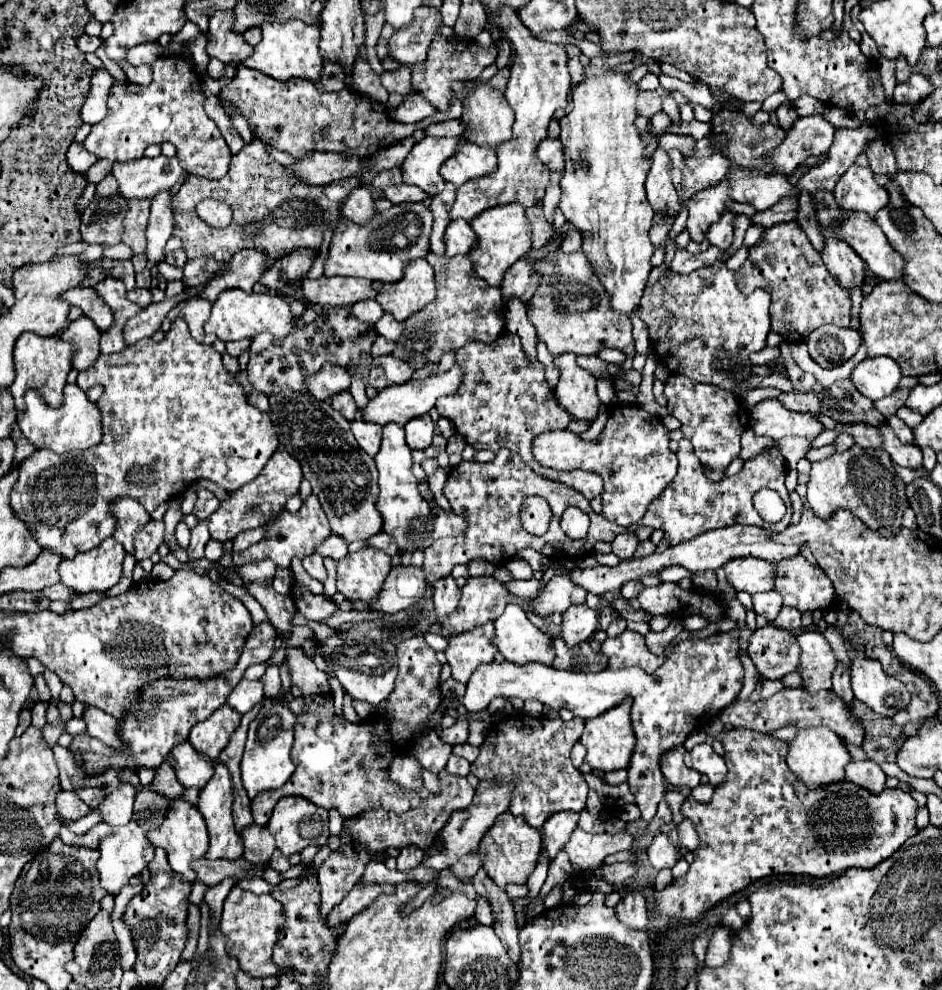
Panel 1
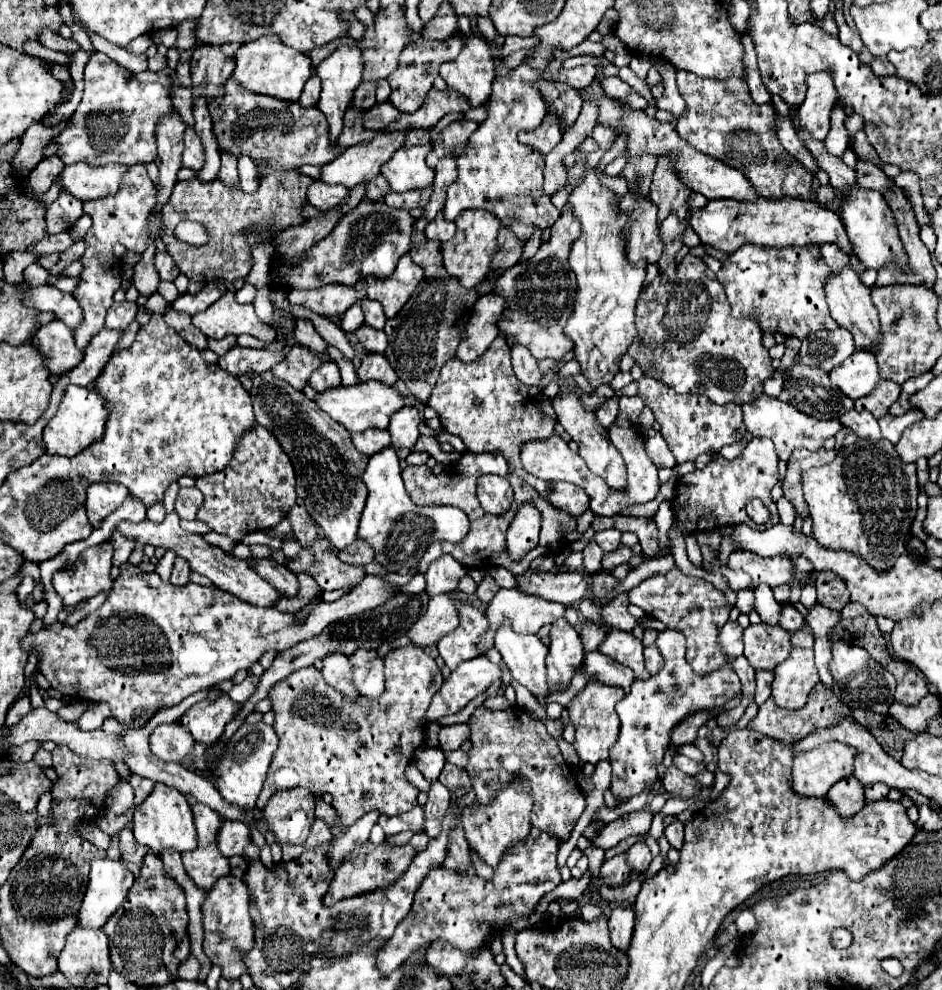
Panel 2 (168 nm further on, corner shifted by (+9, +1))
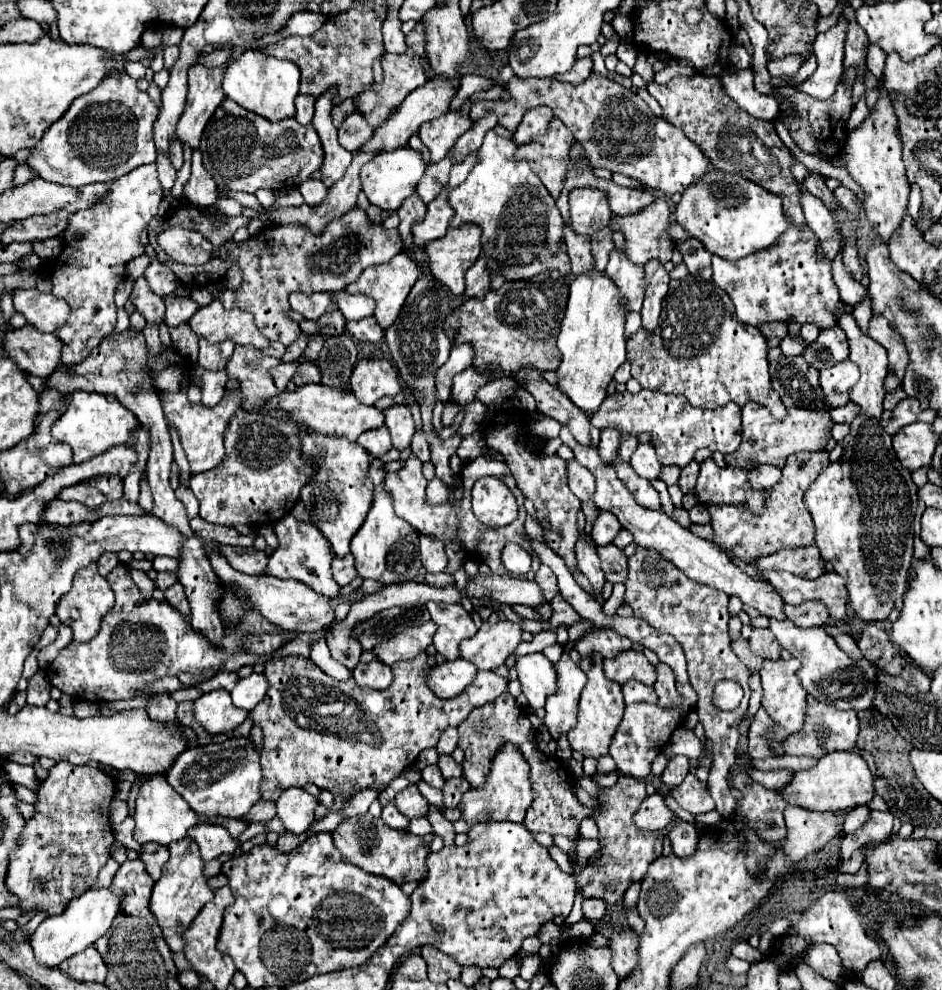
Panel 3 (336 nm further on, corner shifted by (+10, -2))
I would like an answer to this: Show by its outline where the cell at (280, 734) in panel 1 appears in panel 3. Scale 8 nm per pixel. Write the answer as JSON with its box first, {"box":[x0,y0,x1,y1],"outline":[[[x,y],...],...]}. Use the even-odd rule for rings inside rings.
{"box":[166,737,262,819],"outline":[[[232,737],[224,743],[198,745],[178,755],[166,779],[196,813],[208,817],[224,815],[240,819],[256,801],[262,799],[260,751],[250,741],[250,737]]]}

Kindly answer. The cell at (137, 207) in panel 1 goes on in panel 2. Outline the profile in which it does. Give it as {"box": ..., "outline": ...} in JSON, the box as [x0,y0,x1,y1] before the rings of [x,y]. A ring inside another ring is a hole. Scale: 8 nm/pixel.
{"box":[71,164,155,350],"outline":[[[145,164],[129,166],[127,174],[123,176],[123,186],[119,186],[119,192],[115,196],[83,202],[83,212],[91,216],[93,226],[85,236],[85,254],[81,256],[83,270],[79,274],[79,284],[71,292],[83,310],[83,322],[73,330],[75,344],[79,344],[81,350],[103,328],[105,314],[113,304],[113,294],[121,286],[121,260],[113,254],[113,246],[123,244],[126,250],[142,254],[149,242],[147,218],[153,206],[155,206],[155,186],[147,176]]]}

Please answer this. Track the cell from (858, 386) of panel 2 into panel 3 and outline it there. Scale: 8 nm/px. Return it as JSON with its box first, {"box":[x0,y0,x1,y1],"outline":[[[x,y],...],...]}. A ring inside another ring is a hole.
{"box":[820,359,858,407],"outline":[[[850,359],[834,365],[834,369],[822,369],[820,385],[826,393],[826,401],[830,401],[832,407],[846,405],[850,401],[850,389],[858,383],[858,377],[858,365],[854,365]]]}

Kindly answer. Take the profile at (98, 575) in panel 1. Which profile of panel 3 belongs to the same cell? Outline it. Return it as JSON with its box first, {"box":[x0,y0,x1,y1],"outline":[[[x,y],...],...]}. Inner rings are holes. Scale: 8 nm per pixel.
{"box":[56,565,114,643],"outline":[[[96,565],[84,567],[74,575],[74,585],[72,589],[58,601],[56,605],[56,615],[58,619],[72,627],[74,631],[74,641],[82,643],[82,641],[90,641],[90,637],[94,637],[98,633],[98,625],[100,619],[114,607],[114,591],[110,589],[108,581],[98,573]]]}

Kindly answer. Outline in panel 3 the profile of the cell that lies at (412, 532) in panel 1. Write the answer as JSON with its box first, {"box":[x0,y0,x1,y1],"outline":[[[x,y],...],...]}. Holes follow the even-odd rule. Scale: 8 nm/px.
{"box":[352,459,422,583],"outline":[[[374,459],[368,467],[368,479],[374,485],[374,499],[372,499],[372,507],[368,511],[366,521],[362,523],[362,527],[358,529],[358,533],[352,539],[352,555],[356,559],[356,569],[358,575],[364,579],[376,579],[380,583],[402,583],[402,581],[410,581],[418,575],[418,569],[422,567],[420,563],[420,547],[418,547],[418,537],[420,533],[406,523],[404,519],[400,519],[394,513],[394,501],[390,491],[384,489],[384,481],[386,481],[386,465],[380,459]]]}

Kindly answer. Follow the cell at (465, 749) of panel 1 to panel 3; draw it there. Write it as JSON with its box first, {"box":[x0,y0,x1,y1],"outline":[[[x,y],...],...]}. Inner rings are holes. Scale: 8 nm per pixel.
{"box":[438,755,462,779],"outline":[[[442,755],[440,761],[438,761],[438,767],[442,771],[442,775],[446,779],[452,779],[452,777],[462,777],[462,765],[456,763],[450,755]]]}

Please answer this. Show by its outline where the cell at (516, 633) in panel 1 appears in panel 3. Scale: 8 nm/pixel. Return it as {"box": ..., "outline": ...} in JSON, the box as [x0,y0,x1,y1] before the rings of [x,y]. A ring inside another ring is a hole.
{"box":[514,653,556,707],"outline":[[[528,653],[516,657],[514,669],[518,671],[518,681],[530,707],[544,707],[546,697],[556,689],[554,665],[542,653]]]}

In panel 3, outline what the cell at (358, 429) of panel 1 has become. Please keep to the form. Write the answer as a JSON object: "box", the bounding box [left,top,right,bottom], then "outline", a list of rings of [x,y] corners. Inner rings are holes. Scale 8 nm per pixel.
{"box":[358,425,392,457],"outline":[[[382,425],[378,429],[372,429],[372,431],[366,431],[358,437],[358,443],[368,449],[368,453],[372,457],[382,457],[386,455],[390,449],[392,449],[392,443],[390,443],[390,433],[388,429]]]}

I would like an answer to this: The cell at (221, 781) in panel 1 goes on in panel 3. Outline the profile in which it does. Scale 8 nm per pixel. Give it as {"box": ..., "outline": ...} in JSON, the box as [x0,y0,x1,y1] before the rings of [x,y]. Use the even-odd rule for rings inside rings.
{"box":[150,837,214,953],"outline":[[[184,837],[182,841],[176,841],[170,849],[170,859],[162,869],[160,881],[152,889],[152,901],[150,901],[150,911],[154,917],[158,917],[158,925],[162,925],[162,933],[172,949],[172,953],[182,953],[184,951],[184,931],[190,927],[202,905],[210,899],[214,899],[214,891],[208,885],[208,877],[204,875],[204,861],[198,853],[196,841],[190,837]]]}

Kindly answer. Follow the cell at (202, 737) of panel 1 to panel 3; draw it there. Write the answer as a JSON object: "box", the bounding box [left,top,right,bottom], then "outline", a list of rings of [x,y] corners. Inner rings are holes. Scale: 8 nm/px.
{"box":[194,689,248,737],"outline":[[[224,689],[210,691],[194,701],[194,719],[212,737],[234,731],[246,717],[248,711],[234,707],[230,693]]]}

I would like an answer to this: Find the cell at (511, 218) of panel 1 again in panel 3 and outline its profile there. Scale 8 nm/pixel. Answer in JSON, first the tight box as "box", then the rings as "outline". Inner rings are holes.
{"box":[424,223,482,295],"outline":[[[474,223],[450,227],[448,233],[424,247],[432,275],[454,295],[464,293],[466,271],[476,263],[482,251],[482,229]]]}

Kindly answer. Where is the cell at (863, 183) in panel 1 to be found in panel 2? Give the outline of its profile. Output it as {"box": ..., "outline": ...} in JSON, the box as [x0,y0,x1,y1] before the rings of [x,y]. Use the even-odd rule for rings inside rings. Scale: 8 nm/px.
{"box":[841,184,909,270],"outline":[[[859,184],[849,188],[849,196],[841,196],[841,218],[847,230],[847,236],[853,244],[855,256],[867,270],[881,270],[885,264],[897,264],[901,270],[909,270],[907,254],[897,236],[897,226],[893,212],[889,210],[883,196],[875,190],[865,190]]]}

